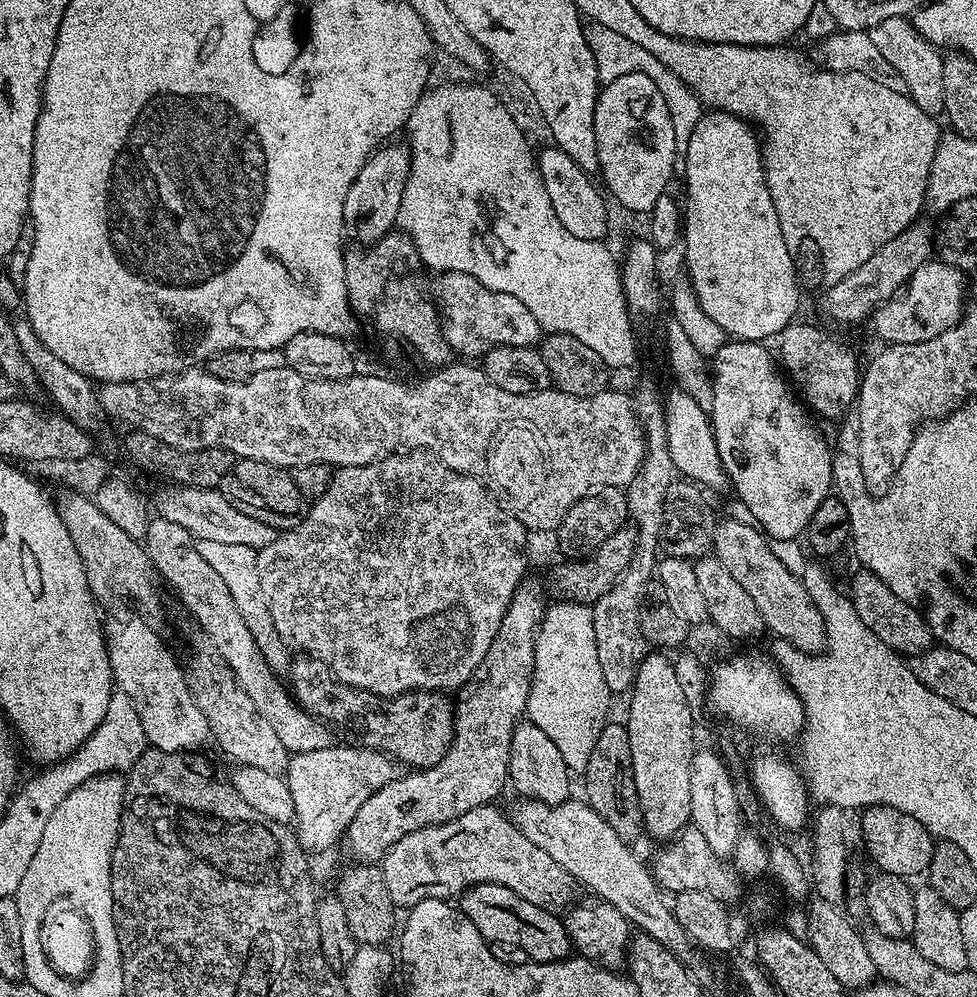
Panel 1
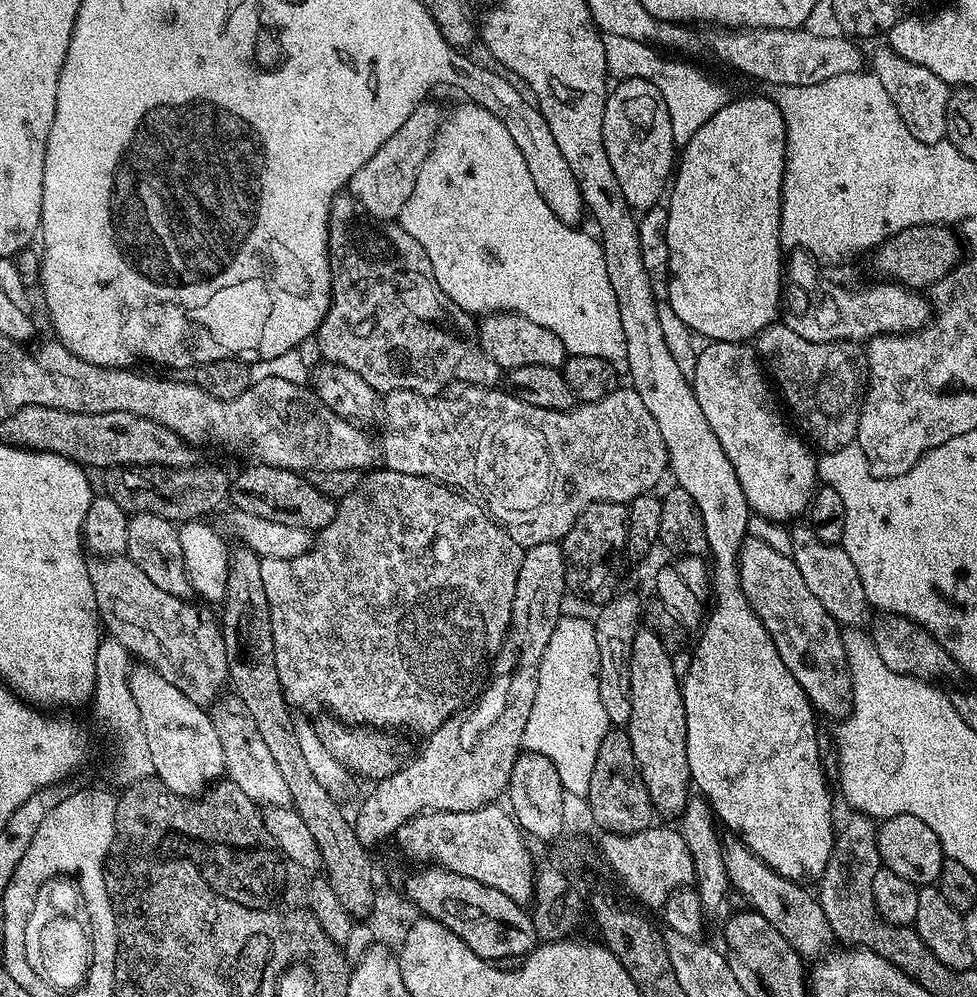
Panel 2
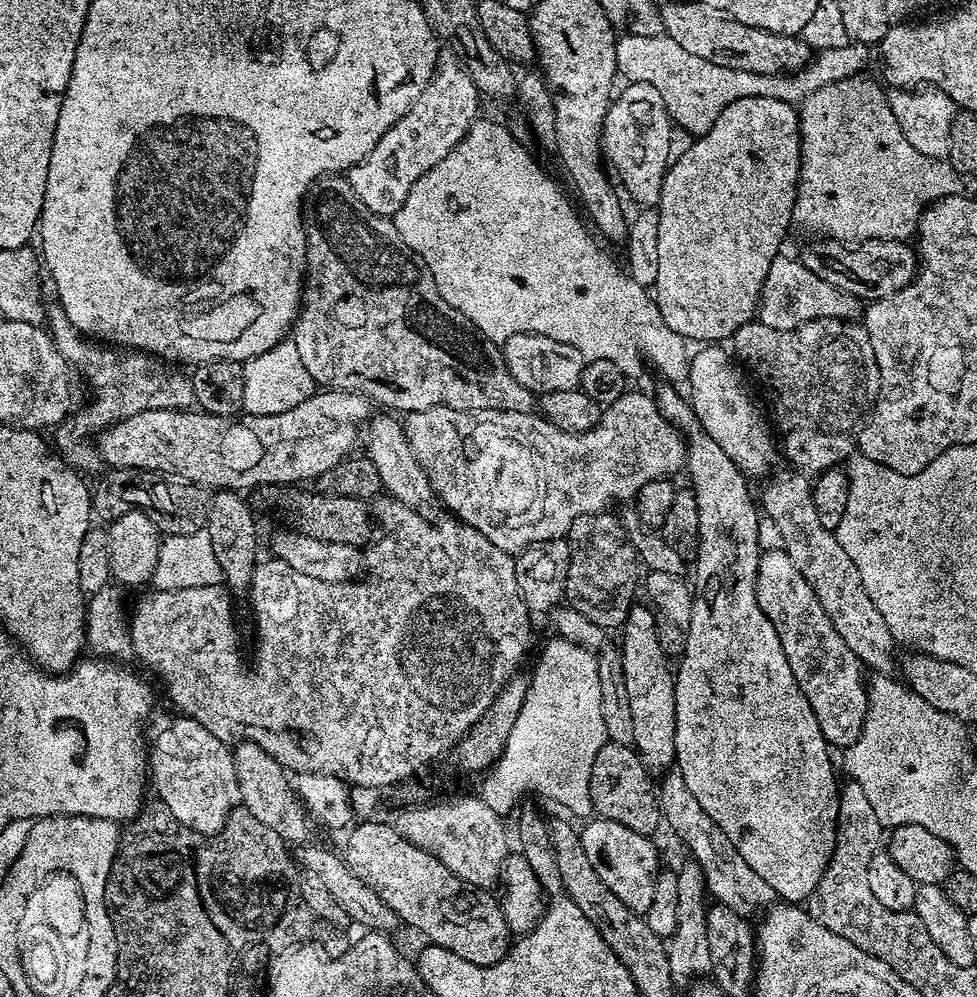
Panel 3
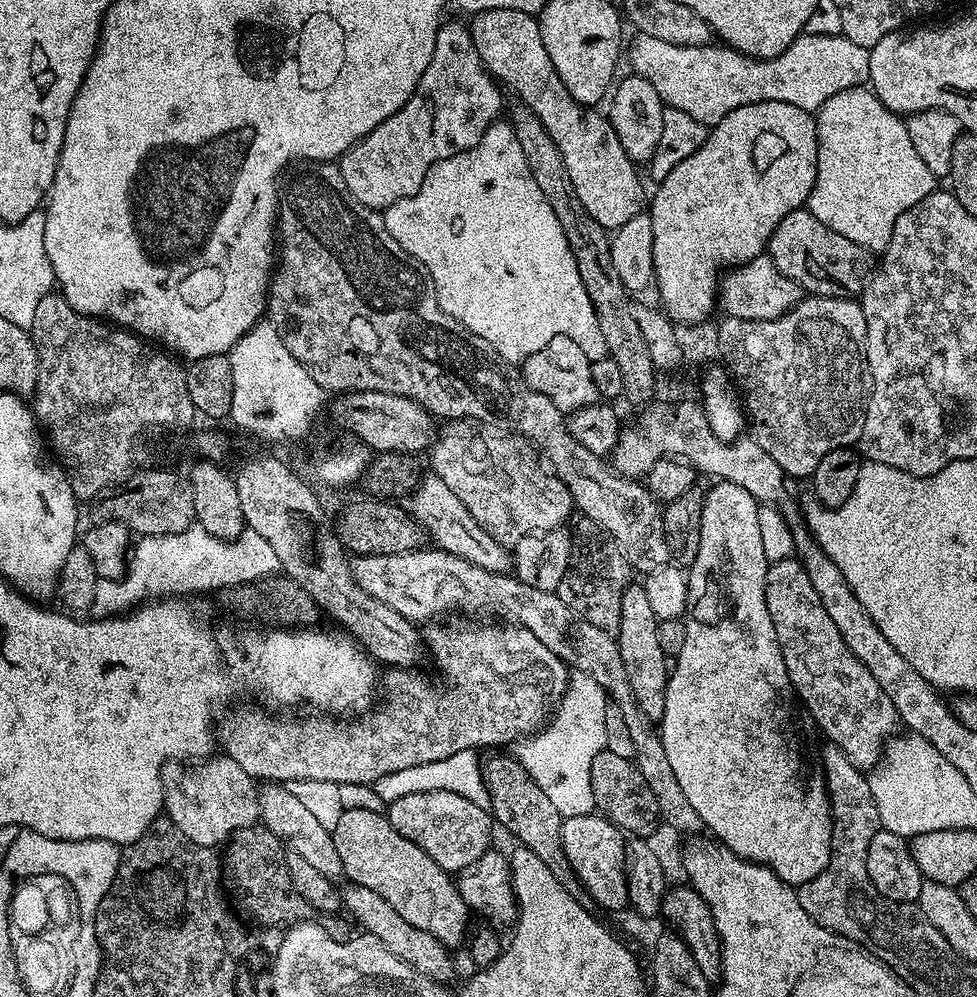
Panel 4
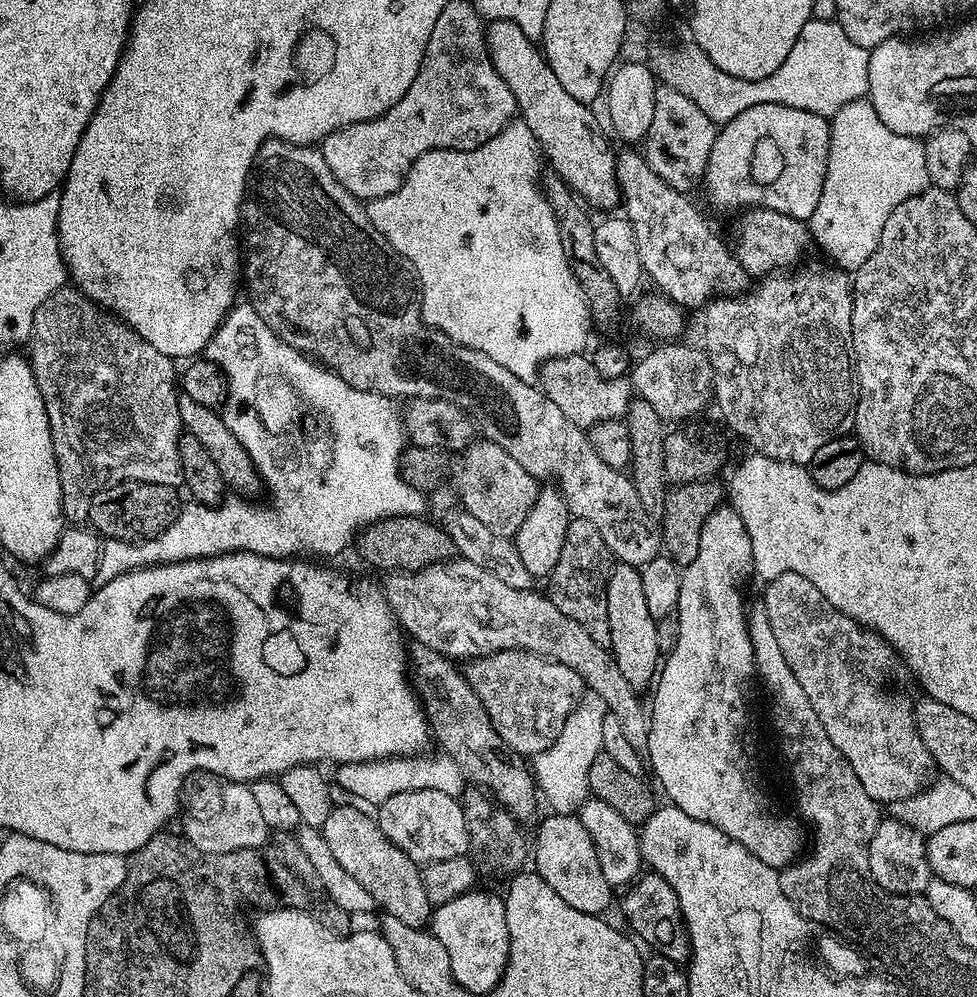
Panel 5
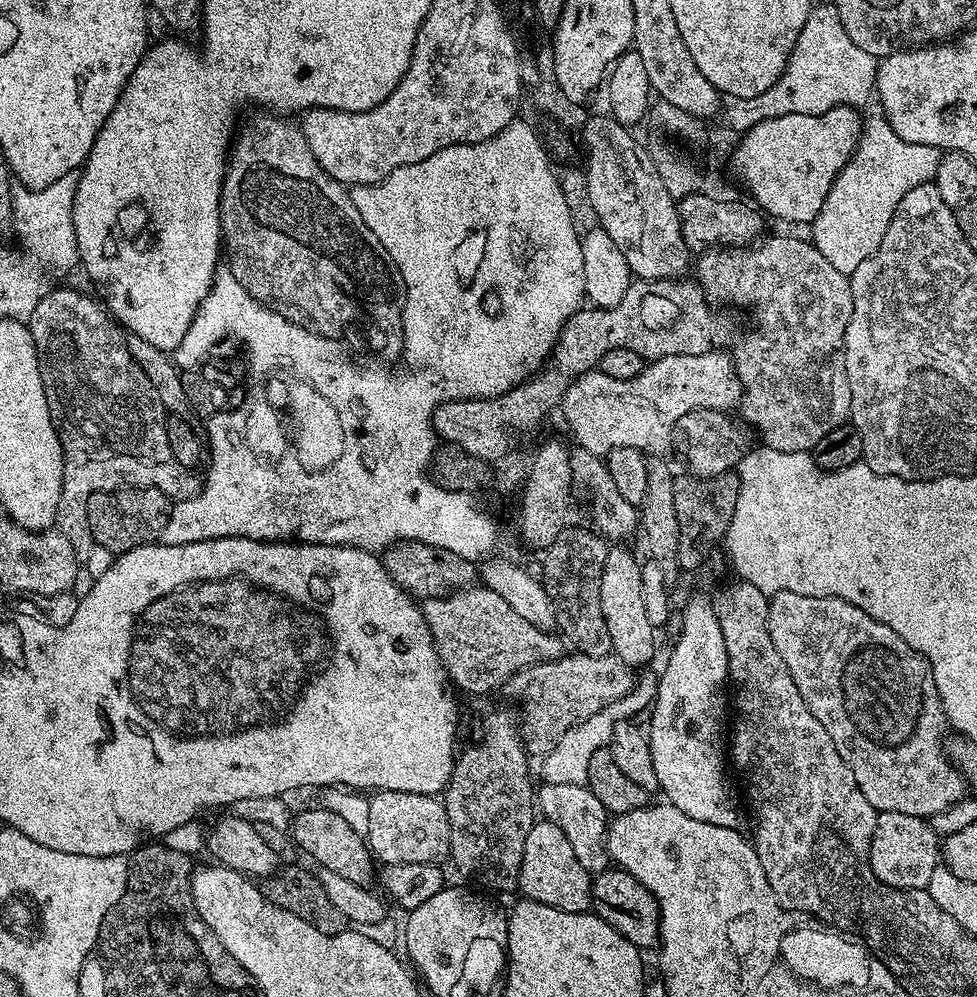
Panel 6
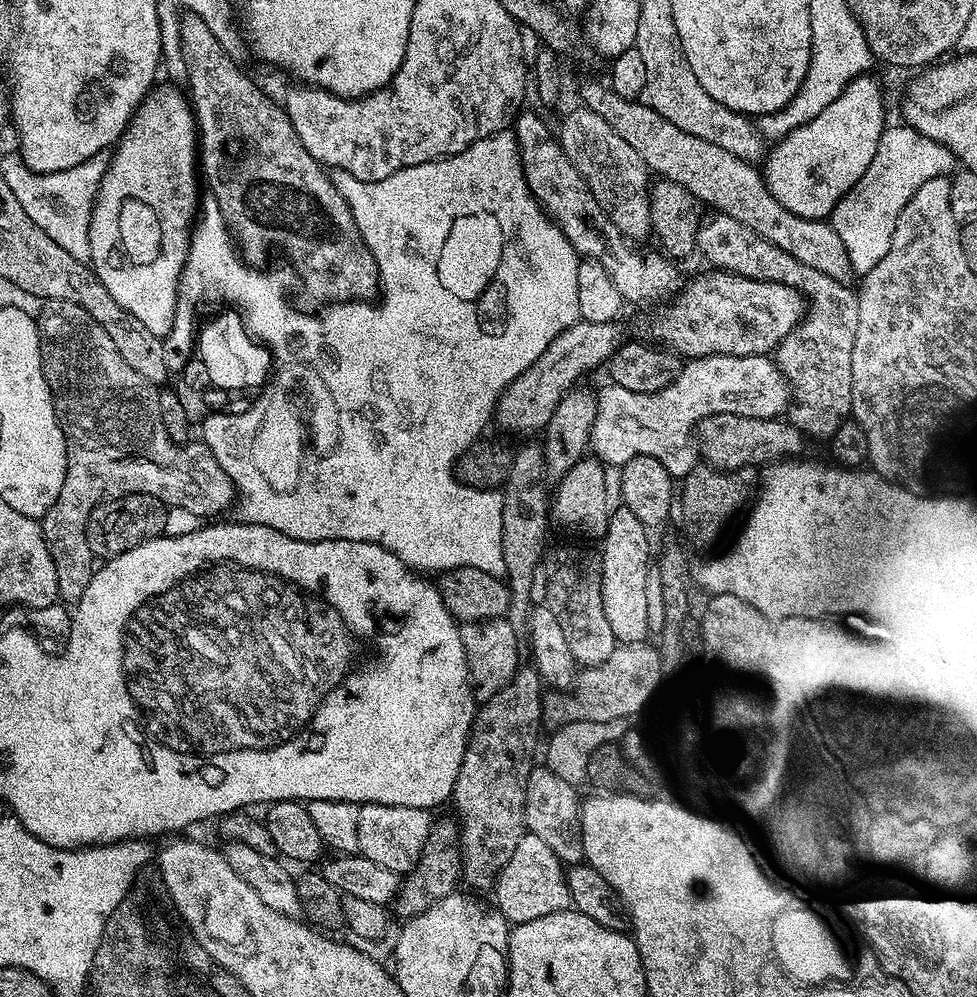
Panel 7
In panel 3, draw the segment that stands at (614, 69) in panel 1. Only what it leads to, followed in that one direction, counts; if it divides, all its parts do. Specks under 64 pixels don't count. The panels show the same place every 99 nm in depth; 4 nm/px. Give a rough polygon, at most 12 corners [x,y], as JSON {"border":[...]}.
{"border":[[667,35],[617,39],[616,71],[654,86],[695,138],[738,98],[796,106],[865,71],[869,45],[817,51],[795,74],[716,66]]}

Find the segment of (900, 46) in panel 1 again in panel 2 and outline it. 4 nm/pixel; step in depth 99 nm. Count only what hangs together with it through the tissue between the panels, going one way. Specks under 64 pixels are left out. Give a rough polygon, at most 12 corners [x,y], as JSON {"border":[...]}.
{"border":[[881,46],[870,71],[902,122],[933,144],[948,135],[950,86]]}

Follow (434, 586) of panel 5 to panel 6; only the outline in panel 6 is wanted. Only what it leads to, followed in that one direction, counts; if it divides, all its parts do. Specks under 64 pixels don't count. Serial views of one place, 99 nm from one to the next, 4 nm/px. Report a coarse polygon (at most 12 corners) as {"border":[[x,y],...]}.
{"border":[[483,586],[423,601],[447,679],[472,696],[566,644]]}

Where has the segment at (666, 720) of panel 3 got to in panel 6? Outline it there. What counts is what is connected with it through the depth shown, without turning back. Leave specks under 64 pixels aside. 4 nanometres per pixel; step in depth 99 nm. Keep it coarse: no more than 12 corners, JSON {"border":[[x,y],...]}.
{"border":[[609,547],[602,618],[611,655],[633,670],[656,656],[641,561]]}

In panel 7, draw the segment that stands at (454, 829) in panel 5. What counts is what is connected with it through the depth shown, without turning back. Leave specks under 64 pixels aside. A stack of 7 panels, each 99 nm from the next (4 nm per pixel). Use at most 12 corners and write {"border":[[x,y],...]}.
{"border":[[359,805],[359,855],[397,874],[420,861],[427,808]]}

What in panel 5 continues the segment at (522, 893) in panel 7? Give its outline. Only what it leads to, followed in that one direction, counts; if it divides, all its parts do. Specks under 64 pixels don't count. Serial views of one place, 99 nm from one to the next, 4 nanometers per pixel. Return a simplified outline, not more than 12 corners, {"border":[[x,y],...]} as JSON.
{"border":[[548,814],[534,870],[557,900],[600,916],[602,878],[579,815]]}

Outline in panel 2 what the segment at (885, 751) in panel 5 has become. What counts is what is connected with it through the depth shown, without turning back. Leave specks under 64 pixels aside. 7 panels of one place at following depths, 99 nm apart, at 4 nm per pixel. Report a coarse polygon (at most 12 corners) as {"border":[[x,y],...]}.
{"border":[[748,536],[740,581],[817,713],[852,710],[841,625]]}

